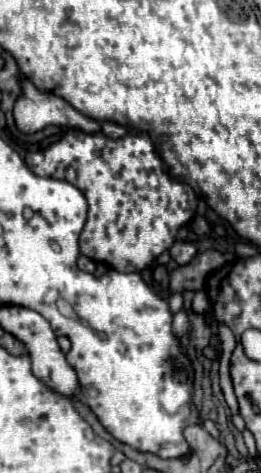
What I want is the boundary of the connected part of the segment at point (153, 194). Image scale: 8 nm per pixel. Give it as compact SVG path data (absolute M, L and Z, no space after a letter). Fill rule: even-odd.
M69 130L59 142L55 142L47 150L29 152L25 156L25 162L37 176L65 180L85 194L89 214L79 234L81 254L93 262L105 262L119 272L141 272L143 268L147 268L163 250L171 248L179 228L187 224L197 210L197 194L191 186L183 186L169 176L167 166L159 158L151 138L145 132L127 134L125 138L111 140L105 134L85 134L81 130Z

